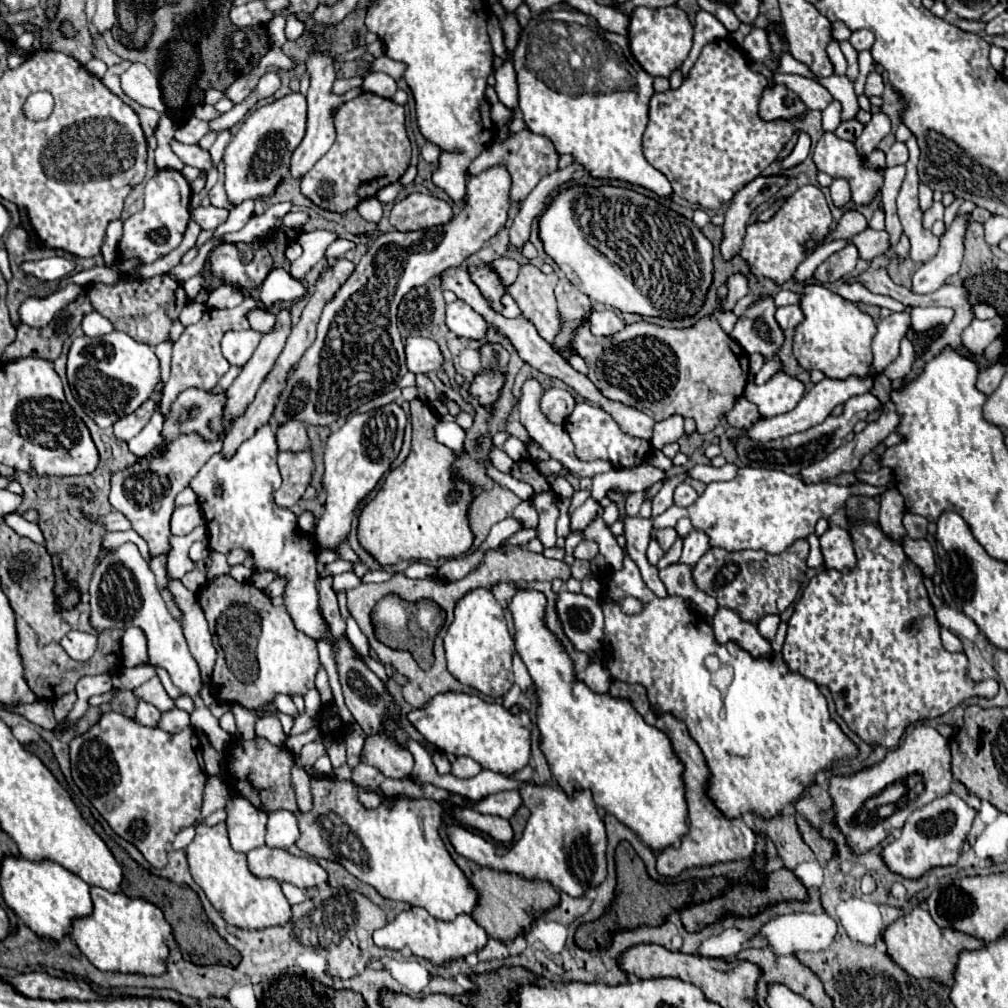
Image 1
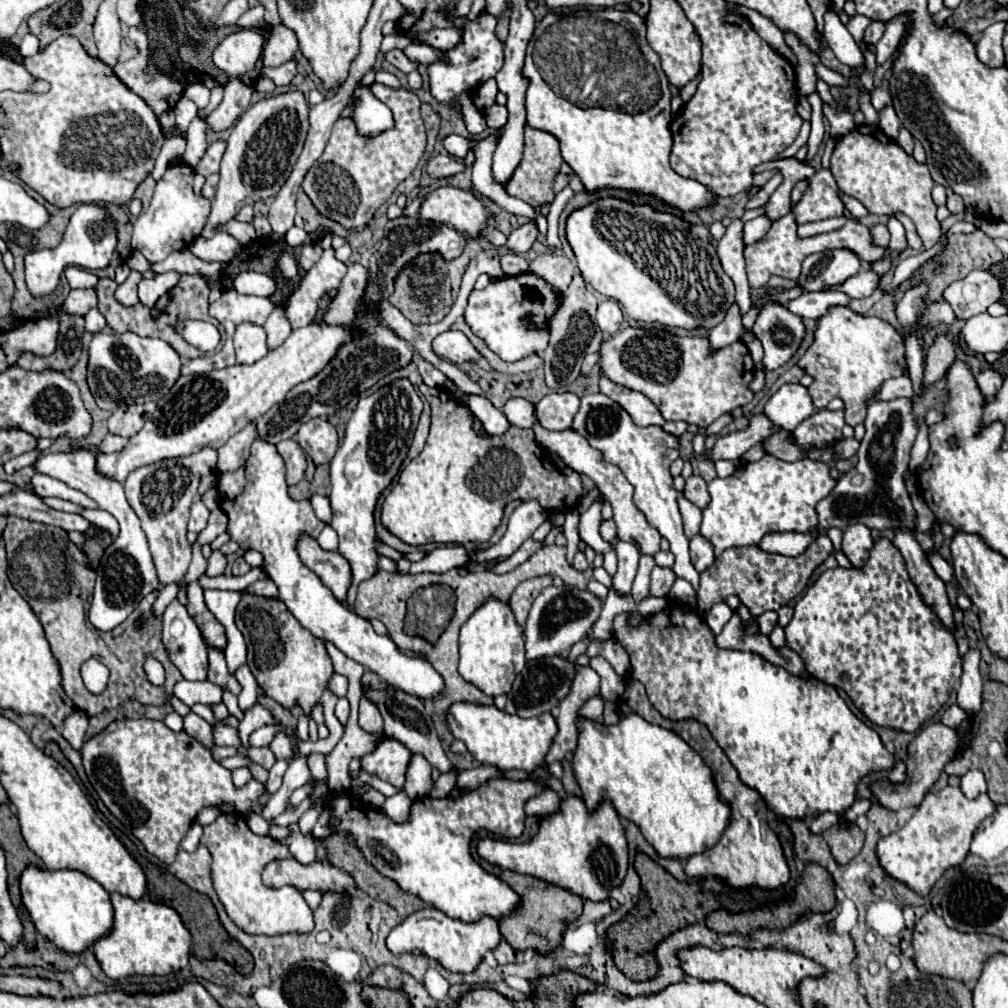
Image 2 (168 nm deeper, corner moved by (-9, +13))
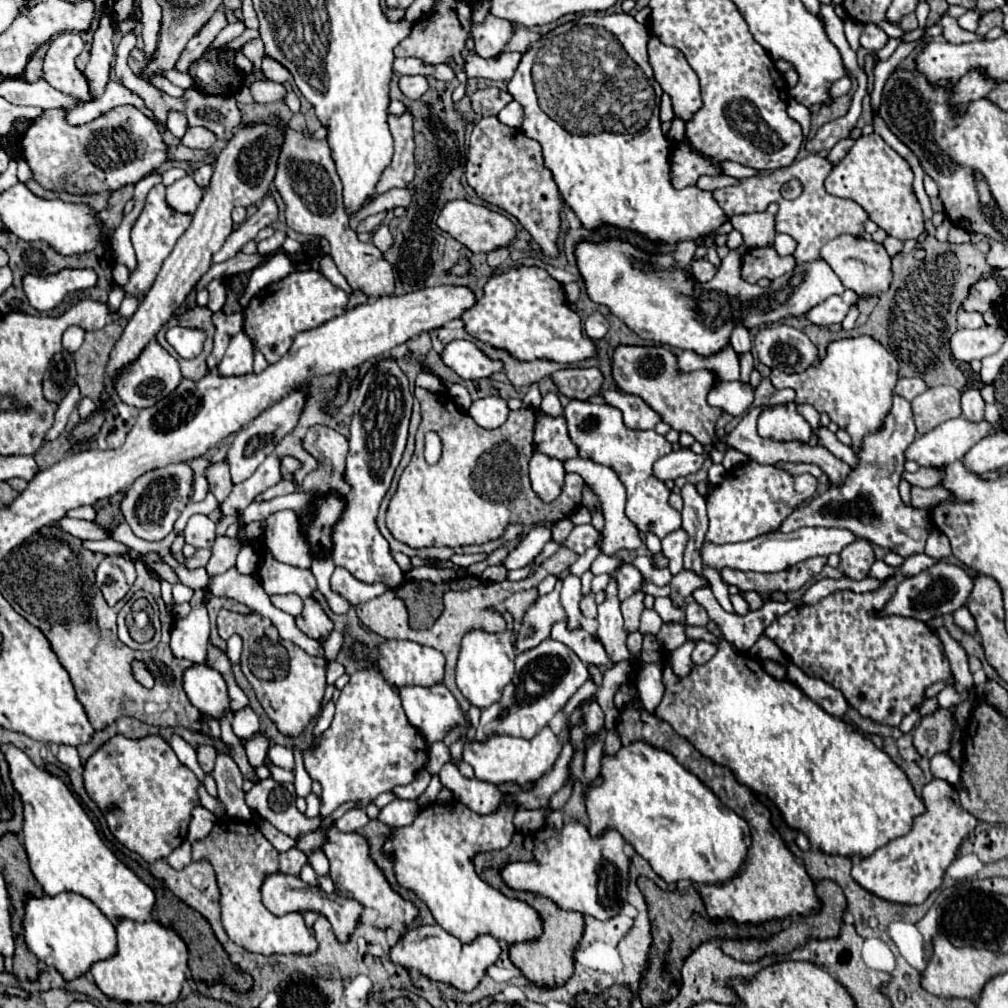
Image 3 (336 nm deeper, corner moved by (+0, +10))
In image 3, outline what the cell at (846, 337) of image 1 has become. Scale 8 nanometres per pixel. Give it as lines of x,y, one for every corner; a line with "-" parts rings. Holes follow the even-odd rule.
855,337
831,343
827,347
827,357
819,367
809,367
801,375
787,375
779,369
771,369
769,377
775,389
791,387
797,393
797,403
809,403
819,413
827,413
839,429
851,435
851,449
859,451
859,443
863,443
867,435
879,431
887,411
891,411
893,387
897,383
897,361
875,339

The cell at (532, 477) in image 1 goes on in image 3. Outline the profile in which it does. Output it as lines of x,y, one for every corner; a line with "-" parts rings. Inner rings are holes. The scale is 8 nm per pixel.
421,387
415,389
415,395
421,403
415,453
399,479
397,493
387,511
387,527
397,541
415,549
483,545
499,539
511,523
531,527
547,521
555,523
571,517
581,505
583,479
575,473
565,475
563,491
553,503
543,503
533,493
527,465
533,451
535,413
529,407
511,411
501,427
489,431
479,427
447,395
-
427,431
439,433
443,441
443,457
435,465
429,465
423,457
423,437

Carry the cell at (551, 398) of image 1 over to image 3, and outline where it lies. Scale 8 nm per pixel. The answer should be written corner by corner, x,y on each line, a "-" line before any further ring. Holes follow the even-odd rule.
541,415
535,423
535,437
533,437
535,449
545,453
547,457
567,461
577,457
577,447
569,439
567,425
563,417
549,417

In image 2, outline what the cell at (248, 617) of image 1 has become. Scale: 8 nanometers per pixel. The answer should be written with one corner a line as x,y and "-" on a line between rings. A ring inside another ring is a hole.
244,592
238,604
238,616
248,630
248,646
252,654
248,656
248,668
254,674
258,686
266,696
284,708
290,708
298,702
302,704
302,710
310,714
334,672
324,642
300,626
300,622
292,616
292,612
288,612
288,608
284,608
284,602
278,598
264,598

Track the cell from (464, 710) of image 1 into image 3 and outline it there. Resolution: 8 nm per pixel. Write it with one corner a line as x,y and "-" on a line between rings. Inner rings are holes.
543,727
529,741
521,739
521,737
509,737
509,735
491,735
483,743
471,743
471,741
465,741
465,739
463,739
463,743
465,743
463,761
473,767
475,777
479,781
493,783
493,785
501,785
501,783
517,783
517,785
535,783
547,771
551,771
551,767
555,765
555,761
561,755
561,743
549,727

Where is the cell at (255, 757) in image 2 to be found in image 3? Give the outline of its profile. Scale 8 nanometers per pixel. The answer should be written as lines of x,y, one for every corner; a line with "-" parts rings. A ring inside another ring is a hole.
269,767
271,773
273,773
273,779
279,781
279,783
293,783
295,781
295,773
293,771
287,771
287,769
281,769
281,767

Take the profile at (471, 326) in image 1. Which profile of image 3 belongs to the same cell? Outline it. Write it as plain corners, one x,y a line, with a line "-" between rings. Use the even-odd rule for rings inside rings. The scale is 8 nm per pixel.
515,267
487,281
483,297
463,315
465,329
475,339
509,351
519,361
551,359
557,363
579,363
597,359
597,345
583,337
579,315
569,307
565,291
543,267

